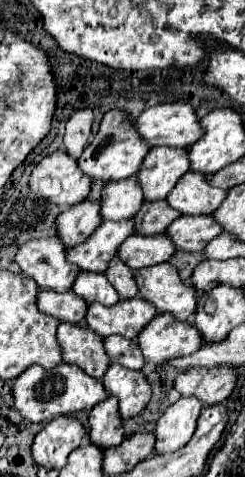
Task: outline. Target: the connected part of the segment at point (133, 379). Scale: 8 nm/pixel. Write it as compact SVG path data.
M112 363L102 379L106 391L120 399L122 419L138 415L152 397L152 387L142 371L130 371L118 363Z

